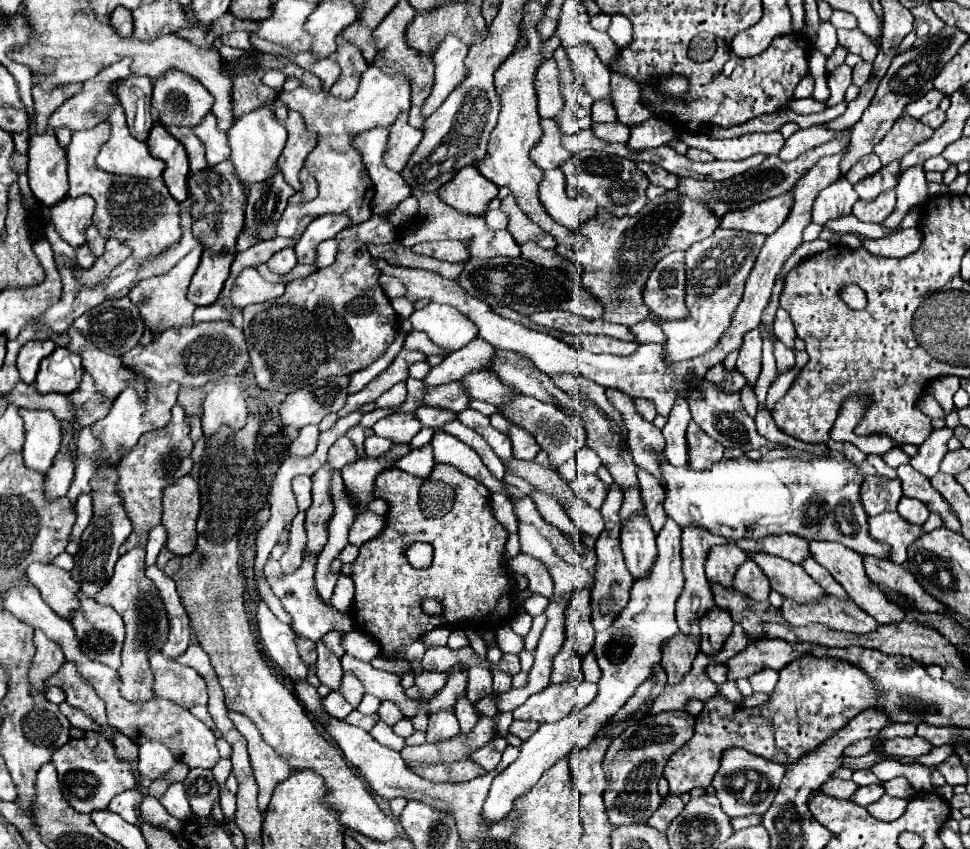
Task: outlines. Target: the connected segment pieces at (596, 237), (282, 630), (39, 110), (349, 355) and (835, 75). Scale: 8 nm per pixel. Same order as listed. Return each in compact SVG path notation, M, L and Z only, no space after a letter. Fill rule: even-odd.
M667 190L647 202L635 220L629 216L617 218L605 208L597 208L597 214L579 228L579 232L587 238L583 248L569 250L563 244L557 244L555 250L561 256L571 254L569 258L583 266L583 286L591 294L597 294L607 310L603 320L631 326L649 316L649 308L643 304L641 292L655 262L675 250L689 250L691 244L711 236L717 226L719 218L705 200L689 198L679 190ZM609 292L613 292L613 296L609 296Z
M259 602L257 606L257 622L259 622L261 644L267 656L283 672L287 672L293 682L307 682L307 666L299 658L295 632L287 624L279 622L265 602Z
M67 84L53 90L43 90L41 86L33 86L33 102L35 102L35 124L37 134L43 134L47 130L49 116L65 104L73 94L81 90L81 84Z
M373 214L367 222L345 228L335 236L335 240L339 242L339 258L331 266L319 268L307 278L289 282L283 296L263 304L247 306L243 310L243 332L251 356L251 370L261 390L291 394L319 378L353 374L377 360L377 356L387 348L387 344L399 330L399 316L395 314L389 298L381 290L381 272L373 264L371 254L367 252L367 242L393 242L395 234L397 228L393 224L389 224L383 216Z
M847 64L837 66L833 72L827 76L827 84L831 90L831 96L827 100L827 106L835 106L845 100L845 90L851 86L851 68Z

